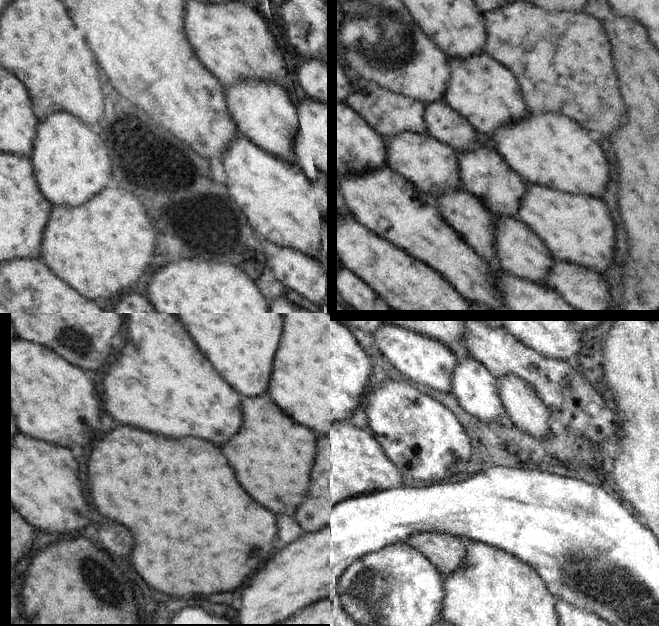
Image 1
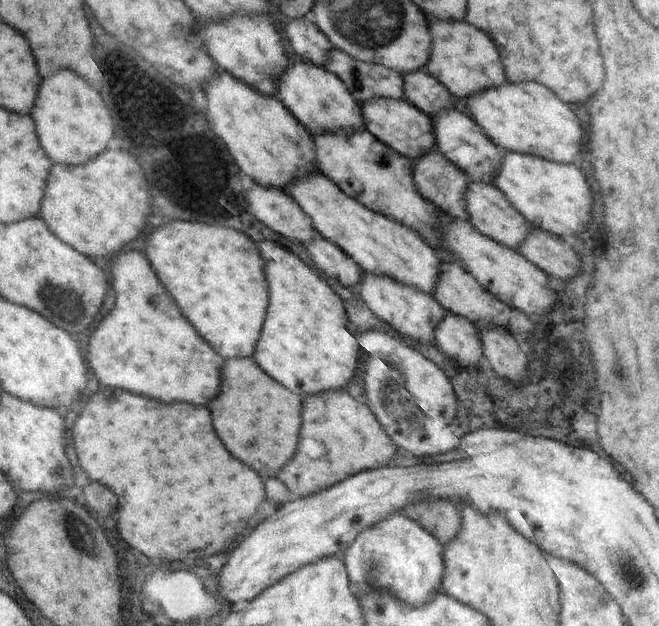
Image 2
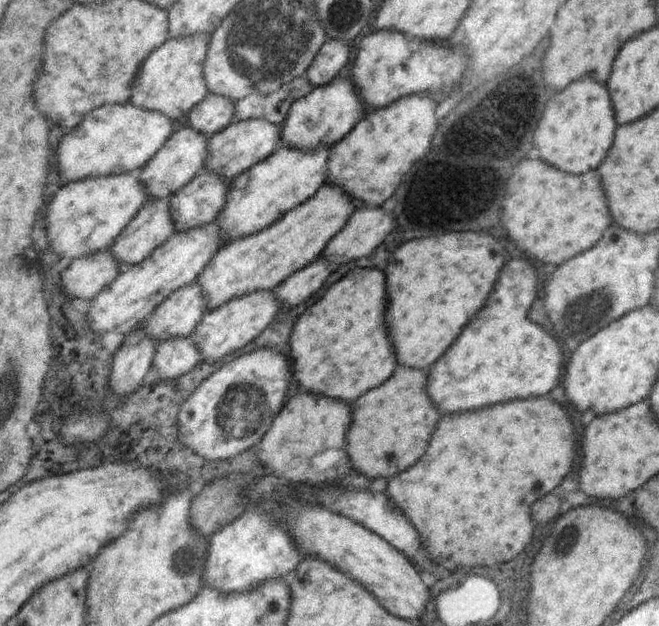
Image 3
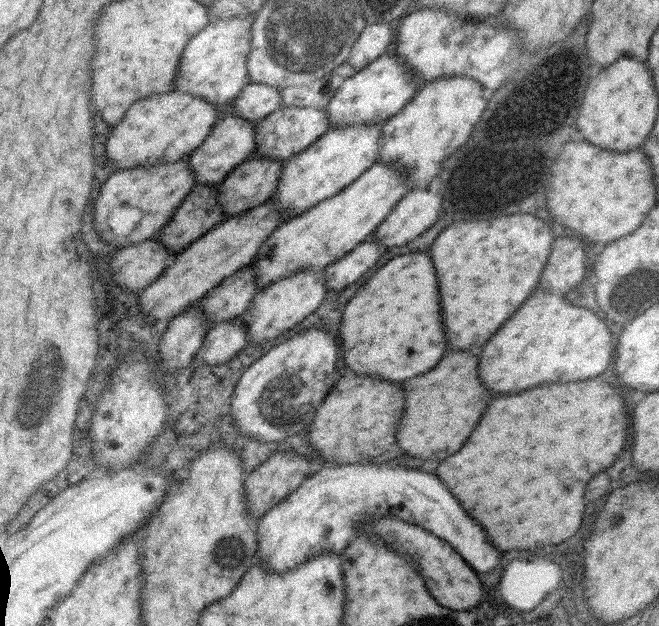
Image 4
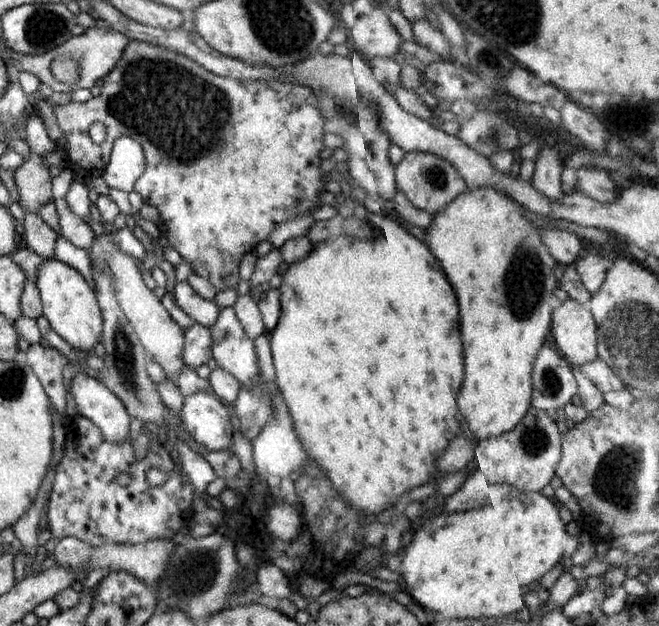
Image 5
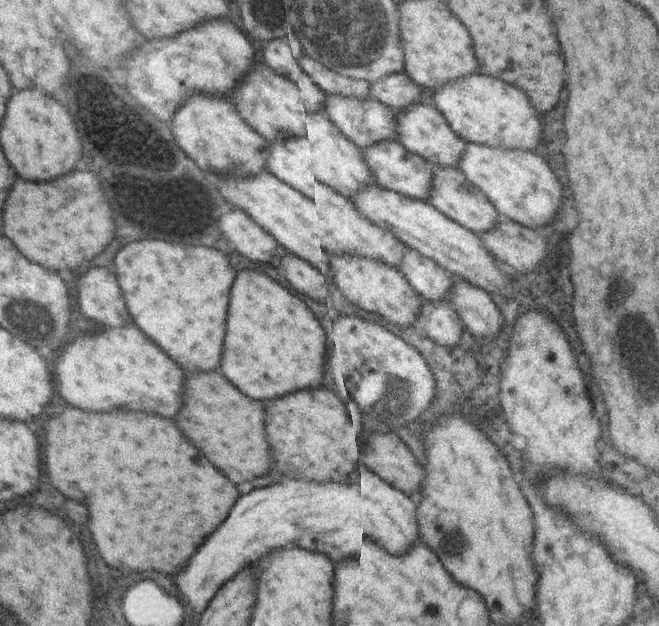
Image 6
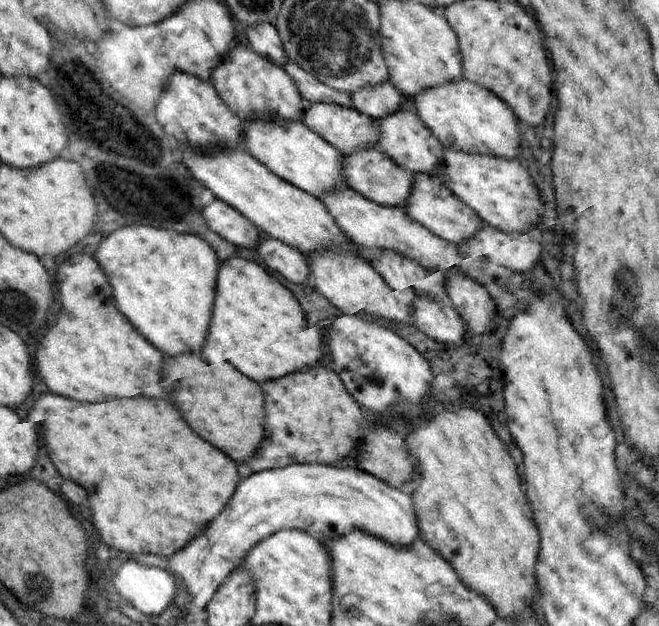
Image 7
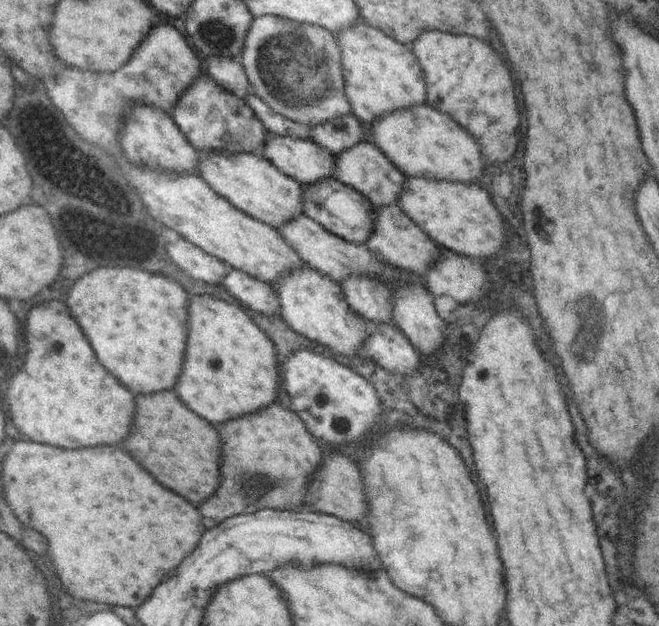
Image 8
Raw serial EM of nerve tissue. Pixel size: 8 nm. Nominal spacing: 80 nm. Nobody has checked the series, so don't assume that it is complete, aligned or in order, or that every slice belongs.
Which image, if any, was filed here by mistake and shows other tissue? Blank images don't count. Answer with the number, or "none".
5

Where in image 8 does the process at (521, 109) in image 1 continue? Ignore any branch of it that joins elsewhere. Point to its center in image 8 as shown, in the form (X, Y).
(380, 76)

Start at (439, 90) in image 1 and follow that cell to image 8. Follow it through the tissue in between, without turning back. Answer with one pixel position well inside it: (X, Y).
(296, 69)

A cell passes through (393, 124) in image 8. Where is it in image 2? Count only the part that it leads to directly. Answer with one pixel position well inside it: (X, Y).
(525, 118)

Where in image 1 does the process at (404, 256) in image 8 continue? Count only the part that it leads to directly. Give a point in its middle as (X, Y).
(523, 255)

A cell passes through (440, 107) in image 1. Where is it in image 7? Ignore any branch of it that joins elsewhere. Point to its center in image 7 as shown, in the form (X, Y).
(378, 101)

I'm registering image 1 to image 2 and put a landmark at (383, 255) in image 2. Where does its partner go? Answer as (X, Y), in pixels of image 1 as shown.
(400, 283)

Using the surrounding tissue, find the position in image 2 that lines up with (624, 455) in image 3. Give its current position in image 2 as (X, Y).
(16, 439)

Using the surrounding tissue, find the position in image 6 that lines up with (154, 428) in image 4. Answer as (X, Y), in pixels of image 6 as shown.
(523, 416)

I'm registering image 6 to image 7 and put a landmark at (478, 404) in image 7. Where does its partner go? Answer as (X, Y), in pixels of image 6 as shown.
(469, 395)

